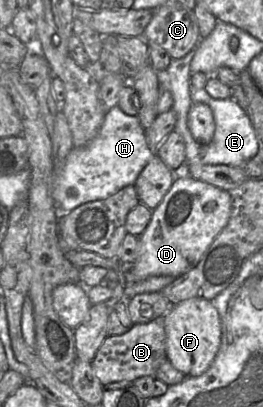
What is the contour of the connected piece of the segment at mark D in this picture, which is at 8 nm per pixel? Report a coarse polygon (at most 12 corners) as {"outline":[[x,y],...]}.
{"outline":[[174,179],[139,236],[124,286],[193,269],[227,225],[229,191]]}

